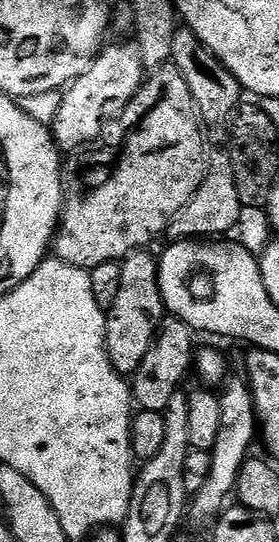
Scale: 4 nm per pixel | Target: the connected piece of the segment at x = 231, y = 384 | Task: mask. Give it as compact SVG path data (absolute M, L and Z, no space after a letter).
M242 376L233 378L231 377L221 387L218 394L220 430L216 432L216 444L210 451L211 468L208 472L208 480L204 480L204 486L200 488L200 492L192 495L192 501L189 503L189 521L191 518L194 522L210 524L226 509L228 505L226 497L234 494L234 485L240 474L240 468L251 453L250 445L253 444L254 438L256 442L258 421L254 413L254 398L250 394L250 383Z

